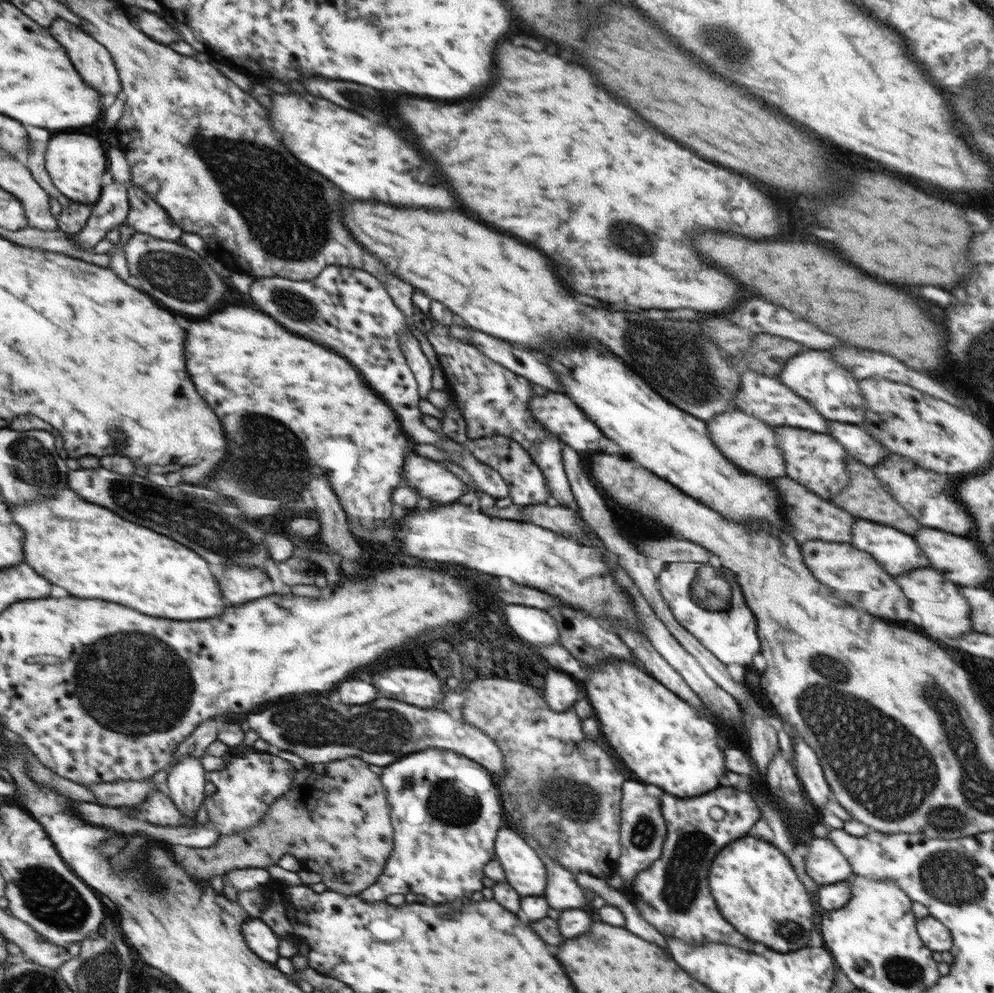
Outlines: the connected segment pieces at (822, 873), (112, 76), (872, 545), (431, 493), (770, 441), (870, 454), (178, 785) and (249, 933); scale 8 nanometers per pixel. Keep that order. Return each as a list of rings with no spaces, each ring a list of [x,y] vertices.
[[[812,839],[806,846],[806,873],[818,886],[846,881],[854,874],[852,865],[830,840]]]
[[[60,18],[50,30],[54,30],[56,38],[62,38],[62,44],[70,50],[74,62],[78,62],[78,70],[82,70],[98,90],[104,94],[118,94],[122,90],[121,73],[112,51],[81,24]]]
[[[858,520],[858,538],[852,546],[860,550],[870,550],[890,574],[906,574],[918,568],[930,568],[930,560],[918,548],[916,540],[892,526],[882,526],[866,520]]]
[[[424,456],[410,458],[410,470],[406,470],[406,482],[418,490],[420,496],[433,502],[447,504],[458,501],[460,496],[468,492],[464,482],[444,468],[442,462],[428,460]]]
[[[742,411],[730,412],[730,414],[720,414],[710,422],[709,430],[714,440],[714,445],[722,450],[722,454],[730,456],[742,470],[750,470],[752,474],[758,476],[768,476],[768,478],[780,478],[786,476],[786,464],[782,452],[778,452],[778,440],[774,438],[774,428],[766,421],[746,414]]]
[[[832,422],[834,424],[830,424],[828,434],[833,435],[838,443],[842,443],[853,460],[870,467],[884,462],[891,454],[876,437],[870,436],[870,431],[862,429],[861,426],[854,423]]]
[[[194,755],[182,757],[180,763],[173,764],[169,769],[169,795],[178,803],[185,815],[191,818],[191,825],[196,824],[195,815],[207,799],[208,778],[208,770],[204,768],[201,758]]]
[[[264,919],[248,920],[244,924],[244,934],[250,947],[253,948],[263,960],[268,962],[278,962],[282,954],[283,940],[280,935],[274,932],[274,929],[264,921]]]

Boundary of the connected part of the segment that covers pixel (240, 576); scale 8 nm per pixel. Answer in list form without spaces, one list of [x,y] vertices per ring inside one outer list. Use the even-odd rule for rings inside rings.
[[[230,566],[224,570],[222,588],[234,604],[246,604],[258,598],[275,594],[274,582],[266,570],[250,570],[242,566]]]

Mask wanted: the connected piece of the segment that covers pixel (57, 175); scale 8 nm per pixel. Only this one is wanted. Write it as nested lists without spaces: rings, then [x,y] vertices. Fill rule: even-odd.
[[[62,134],[50,142],[48,170],[56,186],[74,200],[94,206],[104,194],[104,176],[108,170],[108,156],[102,142],[86,134]]]

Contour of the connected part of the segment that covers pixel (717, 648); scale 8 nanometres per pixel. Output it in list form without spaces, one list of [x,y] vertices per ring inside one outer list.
[[[678,562],[668,564],[658,580],[660,594],[676,621],[716,655],[720,662],[725,665],[740,664],[753,670],[754,658],[762,654],[758,620],[744,600],[735,572],[724,567],[702,566],[698,562]]]

